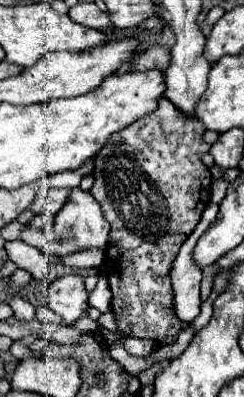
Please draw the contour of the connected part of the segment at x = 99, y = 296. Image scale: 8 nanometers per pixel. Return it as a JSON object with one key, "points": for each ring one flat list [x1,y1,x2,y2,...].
{"points":[[101,275,97,287,89,295,89,305,95,307,95,309,99,309,101,313,105,313,105,311,109,311,109,303,111,303,111,291,109,291,105,275]]}

